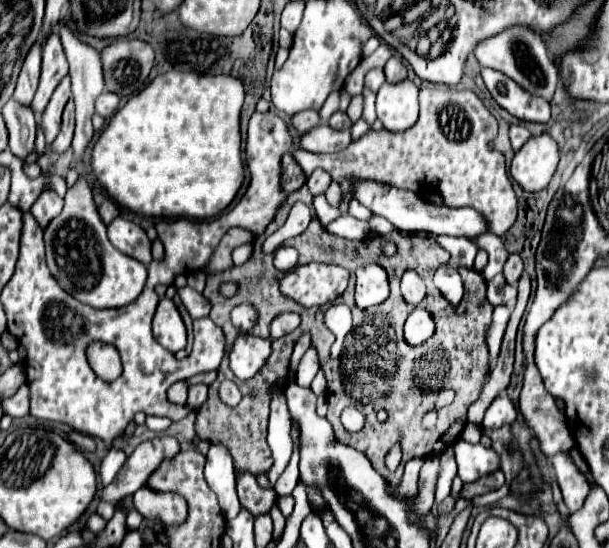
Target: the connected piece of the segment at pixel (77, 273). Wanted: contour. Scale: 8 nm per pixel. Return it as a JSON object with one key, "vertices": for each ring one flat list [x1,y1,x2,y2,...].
{"vertices":[[82,177,74,187,68,189,62,213,58,217,54,217,54,221,50,221,50,225,46,225,44,243,46,243,46,265,48,265,50,273,54,275,58,285,62,289,66,289,66,293,70,293,80,303,86,303,86,305,92,305,98,309,122,307,122,305,132,303,144,289,146,265,142,265,140,261,134,261,132,257,126,257,124,253,114,249,114,245,110,245,110,239,106,235,106,225,102,223,102,219,96,211,94,199,92,199,92,189,88,187,88,183]]}

